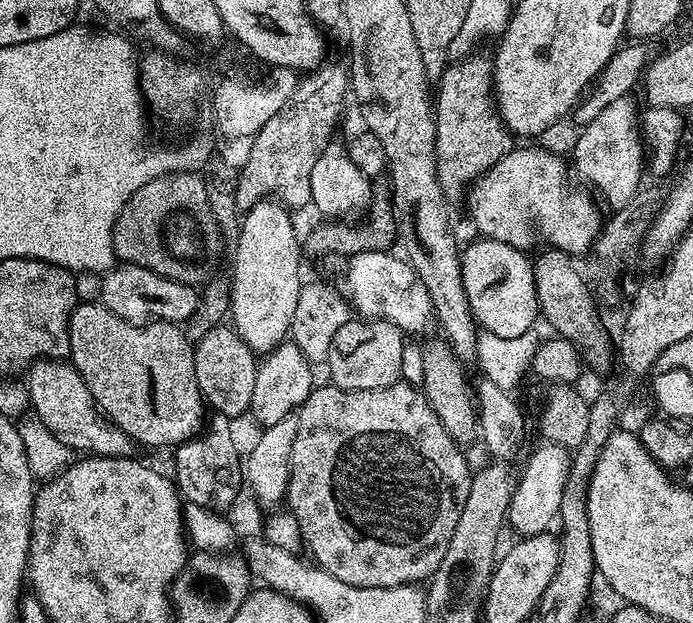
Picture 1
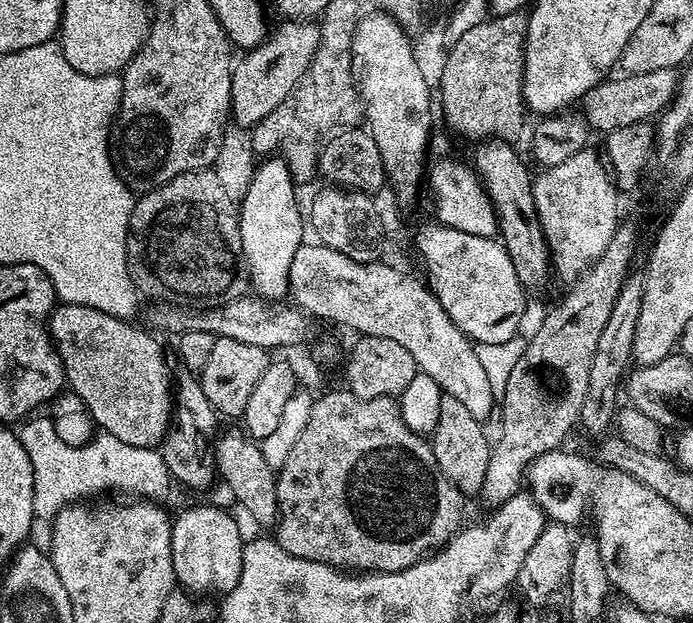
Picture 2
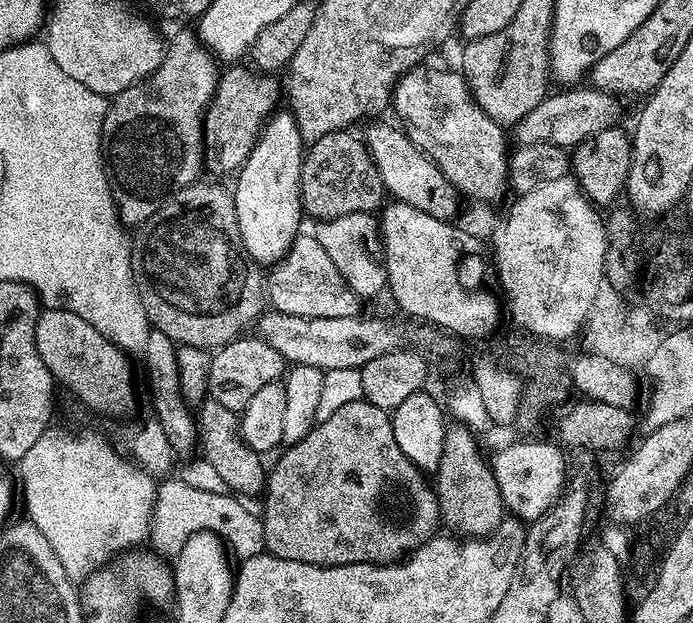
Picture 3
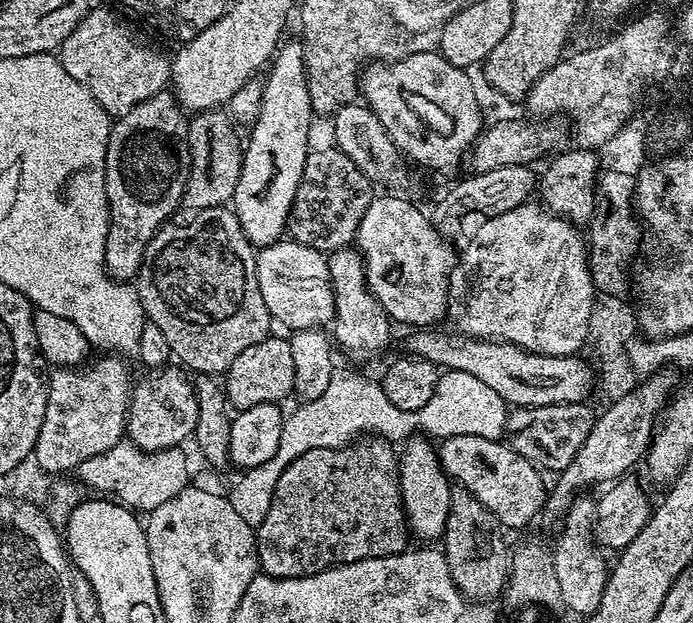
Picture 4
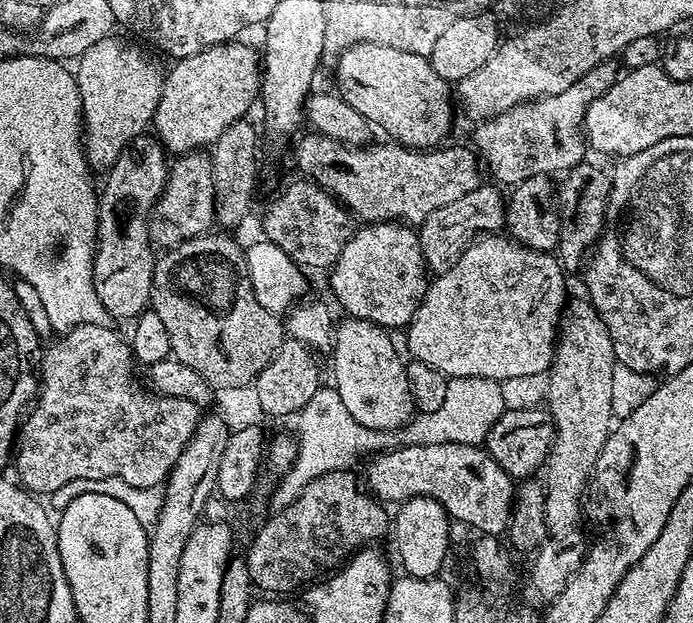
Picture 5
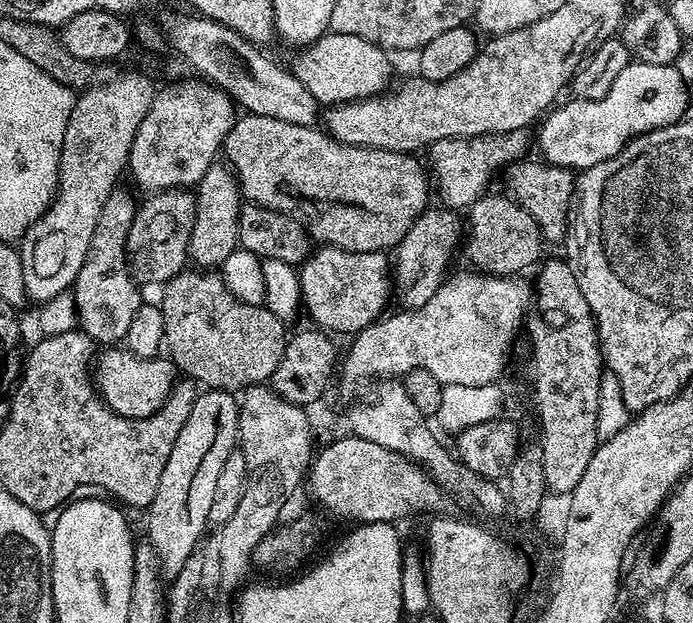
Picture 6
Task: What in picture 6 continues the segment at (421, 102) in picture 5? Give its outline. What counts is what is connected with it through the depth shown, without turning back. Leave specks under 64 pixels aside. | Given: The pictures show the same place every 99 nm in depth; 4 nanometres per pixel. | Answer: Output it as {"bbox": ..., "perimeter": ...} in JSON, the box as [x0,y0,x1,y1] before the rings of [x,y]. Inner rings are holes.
{"bbox":[292,32,392,106],"perimeter":[[[327,32],[299,52],[292,71],[322,106],[345,104],[377,95],[387,87],[386,80],[392,72],[389,53],[360,35]]]}

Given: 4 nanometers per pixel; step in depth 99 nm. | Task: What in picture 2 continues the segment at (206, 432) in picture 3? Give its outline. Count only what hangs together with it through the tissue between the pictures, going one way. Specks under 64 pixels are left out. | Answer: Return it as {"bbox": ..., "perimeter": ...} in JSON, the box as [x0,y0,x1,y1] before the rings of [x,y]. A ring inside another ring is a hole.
{"bbox":[216,431,280,529],"perimeter":[[[243,431],[219,433],[216,441],[216,471],[219,479],[224,480],[232,496],[248,511],[248,516],[256,524],[271,529],[275,525],[280,511],[276,497],[277,473],[262,458],[262,450],[257,441],[249,438]]]}

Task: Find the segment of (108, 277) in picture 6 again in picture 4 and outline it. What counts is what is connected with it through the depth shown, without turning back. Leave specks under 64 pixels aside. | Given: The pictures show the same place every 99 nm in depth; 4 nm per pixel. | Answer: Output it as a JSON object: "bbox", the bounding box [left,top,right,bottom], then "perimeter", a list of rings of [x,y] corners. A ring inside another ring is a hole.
{"bbox":[104,90,192,282],"perimeter":[[[165,90],[154,94],[152,98],[146,98],[146,102],[135,104],[129,112],[115,117],[112,129],[110,130],[110,138],[106,146],[106,162],[104,163],[104,185],[106,186],[106,194],[108,195],[108,233],[106,234],[106,258],[104,263],[111,275],[121,282],[128,282],[133,279],[140,271],[140,263],[144,261],[144,251],[150,242],[150,238],[154,238],[154,234],[169,219],[168,216],[177,207],[181,207],[184,199],[184,191],[186,190],[186,182],[188,181],[188,171],[192,165],[192,159],[188,153],[188,122],[189,117],[186,115],[185,109],[180,107],[179,100],[171,91]]]}

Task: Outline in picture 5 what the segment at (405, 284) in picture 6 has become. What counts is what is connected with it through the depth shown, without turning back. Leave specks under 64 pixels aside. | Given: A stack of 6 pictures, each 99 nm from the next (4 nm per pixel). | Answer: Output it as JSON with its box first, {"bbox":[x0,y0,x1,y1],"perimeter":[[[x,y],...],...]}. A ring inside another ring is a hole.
{"bbox":[417,184,506,275],"perimeter":[[[481,184],[447,206],[432,210],[418,226],[417,236],[427,269],[440,275],[450,268],[468,247],[476,234],[492,234],[505,227],[506,198],[497,185]],[[476,232],[476,233],[473,233]]]}

